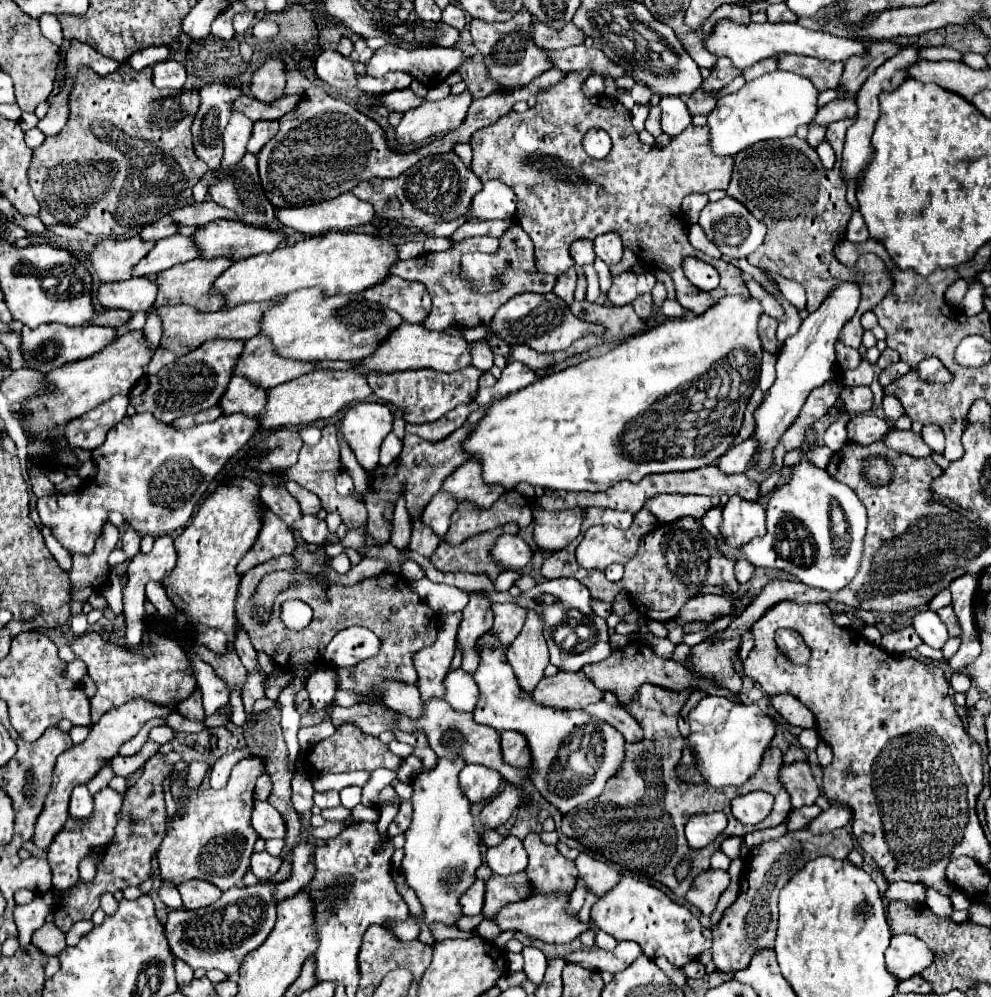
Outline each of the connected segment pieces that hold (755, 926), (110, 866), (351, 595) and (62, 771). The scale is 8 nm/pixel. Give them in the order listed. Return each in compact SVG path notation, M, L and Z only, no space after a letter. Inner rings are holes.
M806 829L792 831L780 839L766 841L754 847L746 859L740 875L740 895L732 907L724 911L720 923L712 929L712 961L720 971L744 969L760 947L774 947L776 939L776 921L778 921L778 893L786 881L802 869L810 859L820 855L830 855L834 859L846 859L852 851L852 837L846 829L836 829L826 835L812 835Z
M160 753L152 755L146 765L144 773L138 779L134 787L126 791L124 807L122 807L122 819L116 825L116 835L110 841L110 845L104 851L104 859L98 865L96 877L90 883L78 881L74 887L66 891L64 901L54 911L54 925L60 931L68 931L76 921L90 919L92 913L98 909L100 895L110 891L122 891L128 885L142 885L150 877L150 861L160 847L160 841L164 839L166 829L166 807L164 807L164 793L162 793L162 779L172 773L172 765L164 763L164 757ZM84 899L84 903L82 903Z
M268 511L268 515L264 515L264 517L266 517L266 521L264 521L264 525L266 525L266 527L262 527L262 533L260 533L260 535L258 535L258 541L256 541L256 543L254 543L254 547L252 547L252 549L250 549L250 553L248 553L248 555L246 555L246 557L244 557L244 559L242 559L242 561L240 561L240 563L238 563L238 571L240 571L240 573L244 573L244 571L246 571L246 573L244 573L244 579L242 579L242 585L240 585L240 587L239 587L239 589L238 589L238 597L237 597L237 602L236 602L236 615L237 615L237 617L238 617L238 622L239 622L239 623L240 623L240 625L242 625L242 627L243 627L243 629L244 629L244 630L245 630L245 631L246 631L246 633L247 633L247 634L248 634L248 635L249 635L249 638L250 638L250 639L252 639L252 645L254 645L254 649L256 649L256 651L266 651L266 653L268 653L268 655L270 655L270 657L272 657L272 659L274 659L274 663L278 663L278 665L280 665L280 667L284 667L284 669L292 669L292 667L294 667L294 665L296 665L296 663L304 663L304 665L306 665L306 667L308 667L308 671L314 671L314 669L318 669L318 667L322 667L322 655L320 655L320 653L324 653L324 647L326 647L326 645L328 645L328 639L332 639L332 637L334 637L334 633L338 633L338 631L340 631L340 627L350 627L350 625L362 625L362 627L368 627L368 629L370 629L370 631L374 631L374 633L378 633L378 637L380 637L380 641L382 641L382 649L380 649L380 655L376 655L376 657L374 657L374 659L368 659L368 661L362 661L362 663L360 663L360 665L356 665L356 667L348 667L348 669L336 669L336 673L338 673L338 679L340 679L340 689L352 689L352 691L356 691L356 693L366 693L366 695L370 695L370 693L372 693L372 685L374 685L374 683L378 683L378 681L382 681L382 679L396 679L396 681L406 681L406 683L416 683L416 669L414 669L414 665L412 665L412 655L414 655L414 653L416 653L416 651L418 651L418 649L424 649L424 647L428 647L428 645L432 645L432 643L434 643L434 639L436 639L436 633L438 633L438 625L440 625L440 619L438 619L438 615L436 615L436 613L434 613L434 611L432 611L432 609L430 609L430 607L428 607L428 605L426 605L426 603L424 603L424 601L422 601L422 599L420 599L420 597L418 597L418 595L416 595L416 593L414 593L414 591L412 591L412 589L410 589L410 587L408 587L408 583L406 583L406 579L402 579L402 577L398 577L398 575L378 575L378 577L374 577L374 579L364 579L364 581L360 581L360 583L356 583L356 585L354 585L354 587L328 587L328 589L326 589L326 591L324 591L324 589L320 589L320 585L316 585L316 581L312 581L312 583L308 583L308 581L304 581L304 579L300 579L300 577L298 577L298 581L296 581L296 580L295 580L295 578L294 578L294 574L293 574L293 573L291 573L291 572L289 572L289 571L276 571L276 569L292 569L292 567L294 567L294 565L292 565L292 557L288 557L288 555L280 555L280 553L292 553L292 549L294 549L294 539L292 539L292 535L290 535L290 533L288 533L288 529L286 529L286 525L284 525L284 523L282 523L282 521L280 521L280 519L278 519L278 517L276 517L276 515L274 515L274 513L270 513L270 511ZM296 587L298 587L298 589L300 589L300 587L302 587L302 601L308 601L308 603L310 603L310 607L311 607L311 608L312 608L312 609L314 609L314 619L312 619L312 623L310 623L310 627L306 627L306 629L304 629L304 633L294 633L294 631L288 631L288 629L286 629L286 627L284 627L284 625L282 625L282 621L280 621L280 617L278 617L278 609L280 609L280 607L281 607L281 605L282 605L282 603L284 603L284 601L286 601L286 599L292 599L292 597L298 597L298 591L296 591ZM255 591L256 591L256 601L258 601L258 605L260 605L260 609L262 609L262 615L266 615L266 611L268 611L268 609L270 609L270 607L272 607L272 603L274 603L274 597L276 597L276 595L278 595L278 593L280 593L280 594L279 594L279 595L278 595L278 596L277 596L277 597L276 597L276 605L274 605L274 607L272 607L272 615L270 615L270 617L268 617L268 622L267 622L267 623L262 623L262 622L260 622L260 621L259 621L259 619L258 619L258 617L257 617L257 616L256 616L256 615L255 615L255 614L252 614L252 613L255 613L255 612L254 612L254 611L252 611L252 610L253 610L253 608L251 608L251 606L253 606L253 595L254 595L254 593L255 593Z
M134 699L134 701L128 701L124 703L122 707L118 709L112 709L108 711L106 715L100 717L100 721L96 725L92 725L92 731L88 735L88 739L80 745L74 745L72 749L64 751L58 761L56 761L56 767L54 767L54 777L52 777L52 787L48 791L48 797L44 801L44 809L40 813L40 819L36 819L36 827L34 827L34 839L32 843L38 847L38 849L46 849L54 835L64 827L66 823L66 807L68 807L68 801L70 801L70 793L74 789L74 785L78 783L88 783L100 769L100 765L106 761L106 759L112 759L116 753L118 753L118 747L132 739L146 721L154 719L154 717L166 717L170 713L168 707L158 707L150 701L144 701L144 699Z

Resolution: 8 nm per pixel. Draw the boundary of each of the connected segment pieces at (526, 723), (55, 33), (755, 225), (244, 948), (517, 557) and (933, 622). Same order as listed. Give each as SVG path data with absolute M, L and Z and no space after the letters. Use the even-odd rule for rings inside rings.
M486 633L478 641L478 649L482 661L474 673L474 679L480 687L480 701L474 709L474 721L496 731L512 729L524 733L532 753L528 781L562 815L598 797L606 781L618 771L624 759L624 737L606 721L590 717L582 711L560 711L534 703L532 695L520 689L516 675L508 661L504 661L500 643L492 633ZM576 729L584 729L582 735L576 737Z
M44 15L38 19L40 21L40 31L44 37L48 37L52 43L56 43L58 47L64 45L64 37L62 37L62 29L60 29L60 23L54 15Z
M724 197L716 203L708 203L702 213L700 213L700 221L698 221L708 237L708 241L712 241L722 255L734 257L734 259L744 259L748 257L752 251L756 251L766 235L766 227L736 199L732 197Z
M256 883L252 887L238 885L222 893L222 897L198 911L176 909L168 913L166 937L174 957L190 965L192 969L220 969L226 975L232 975L240 969L242 959L254 951L270 931L276 921L276 901L272 901L274 883Z
M502 535L498 539L498 543L494 545L492 549L492 557L498 561L498 563L504 563L506 569L520 569L520 567L526 567L530 561L532 561L532 549L526 545L526 541L522 541L522 537L518 535Z
M926 609L926 611L916 611L912 615L912 627L916 629L916 633L920 635L920 639L924 643L928 643L934 649L942 649L942 645L948 639L948 631L944 629L944 623L940 621L940 617Z

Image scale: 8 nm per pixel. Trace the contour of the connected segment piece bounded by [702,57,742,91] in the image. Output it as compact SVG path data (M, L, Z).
M720 57L718 63L716 63L716 67L712 69L710 77L704 79L702 87L708 89L708 91L722 89L722 87L726 87L728 83L732 83L738 75L742 75L742 71L740 71L740 69L734 69L734 65L732 65L732 61L728 61L728 57Z

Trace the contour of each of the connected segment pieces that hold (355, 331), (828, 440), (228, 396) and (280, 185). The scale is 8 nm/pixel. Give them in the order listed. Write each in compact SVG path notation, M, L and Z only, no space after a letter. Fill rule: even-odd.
M298 289L298 291L286 293L284 297L280 297L278 303L270 305L264 311L258 325L260 325L260 335L266 335L268 339L272 339L272 347L274 347L274 353L278 353L278 357L284 357L290 361L324 361L324 359L358 361L370 355L374 347L400 323L402 323L400 315L376 303L364 301L364 297L360 295L324 299L320 289Z
M846 417L846 421L834 421L827 429L827 437L824 437L824 444L832 449L832 451L840 451L846 443L846 423L850 421L850 417Z
M232 377L224 397L220 399L220 409L224 415L244 413L246 417L258 417L264 409L266 391L254 387L252 383L244 381L244 377Z
M552 67L520 91L514 93L494 91L488 97L474 101L468 109L464 125L434 139L430 145L424 145L416 153L406 153L406 155L394 155L386 145L380 125L376 125L372 119L356 111L356 107L352 107L342 99L330 97L320 87L310 87L300 99L300 105L296 105L294 111L286 113L280 119L280 131L258 153L258 169L260 173L266 173L264 179L268 179L268 199L274 207L312 205L326 199L334 199L354 189L364 179L398 177L428 155L448 153L458 143L468 143L474 131L492 125L498 117L508 113L516 101L526 101L530 95L536 95L540 89L558 83L564 75L566 75L564 71Z

